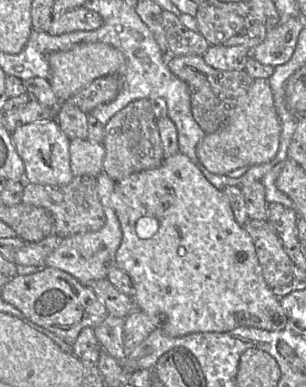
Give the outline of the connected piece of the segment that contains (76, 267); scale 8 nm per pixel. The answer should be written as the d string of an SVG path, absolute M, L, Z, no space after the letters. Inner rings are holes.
M102 171L97 176L97 184L99 199L106 216L105 225L95 232L61 238L60 245L45 260L47 267L67 272L84 285L90 285L97 280L108 278L108 271L114 264L115 254L122 241L121 226L111 202L111 195L116 182L106 172Z

